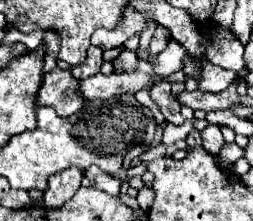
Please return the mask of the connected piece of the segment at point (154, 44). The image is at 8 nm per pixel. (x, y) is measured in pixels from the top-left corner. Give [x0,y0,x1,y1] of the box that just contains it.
[146,24,171,64]

